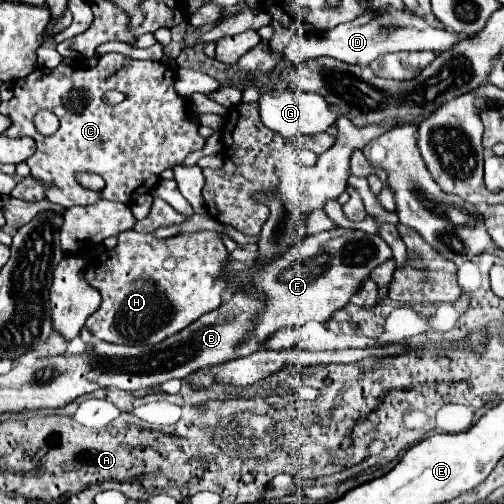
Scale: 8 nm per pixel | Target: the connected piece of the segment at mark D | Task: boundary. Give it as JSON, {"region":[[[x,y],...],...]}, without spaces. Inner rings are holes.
{"region":[[[393,10],[393,12],[385,12],[381,16],[363,14],[357,20],[339,24],[333,30],[323,32],[323,34],[295,36],[291,40],[291,44],[285,48],[285,56],[287,56],[287,62],[291,66],[297,66],[297,68],[301,68],[301,64],[307,64],[309,60],[315,60],[315,58],[321,58],[321,56],[343,60],[347,64],[367,66],[377,56],[383,56],[383,54],[389,54],[389,52],[399,52],[399,50],[409,50],[409,52],[413,52],[413,50],[433,50],[433,52],[441,52],[441,50],[449,50],[459,40],[465,40],[465,38],[459,36],[459,34],[451,34],[449,30],[431,28],[423,18],[411,14],[409,10],[405,10],[405,12]]]}

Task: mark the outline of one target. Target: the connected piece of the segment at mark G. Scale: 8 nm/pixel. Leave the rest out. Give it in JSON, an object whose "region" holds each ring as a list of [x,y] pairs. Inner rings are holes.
{"region":[[[273,90],[263,92],[259,100],[259,114],[261,122],[285,138],[297,138],[297,136],[313,136],[319,132],[329,132],[337,124],[337,112],[329,108],[323,96],[313,92],[295,92],[295,90]]]}

